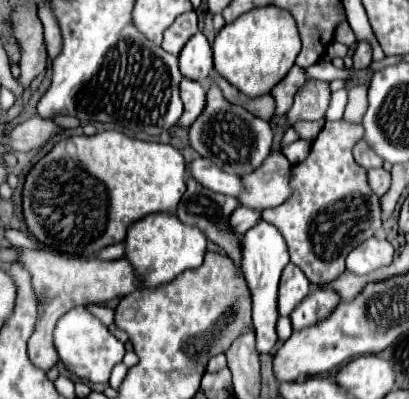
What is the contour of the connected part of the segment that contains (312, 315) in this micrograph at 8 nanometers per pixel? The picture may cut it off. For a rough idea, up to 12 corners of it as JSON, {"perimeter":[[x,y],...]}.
{"perimeter":[[316,287],[290,315],[294,329],[326,319],[340,297]]}

